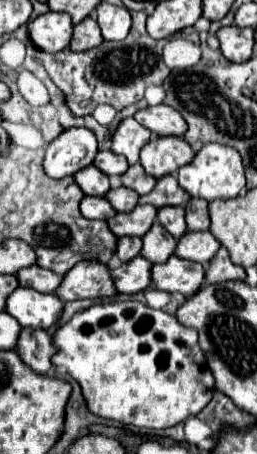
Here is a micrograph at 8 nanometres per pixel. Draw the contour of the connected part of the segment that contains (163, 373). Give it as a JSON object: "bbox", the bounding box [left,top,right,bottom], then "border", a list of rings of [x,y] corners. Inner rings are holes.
{"bbox":[52,302,214,430],"border":[[[106,302],[82,310],[82,314],[74,314],[68,324],[56,330],[54,344],[58,348],[58,354],[52,358],[54,366],[64,366],[80,384],[88,410],[96,416],[160,430],[196,416],[212,400],[214,376],[206,368],[204,352],[198,346],[198,332],[182,326],[174,316],[140,302]]]}

